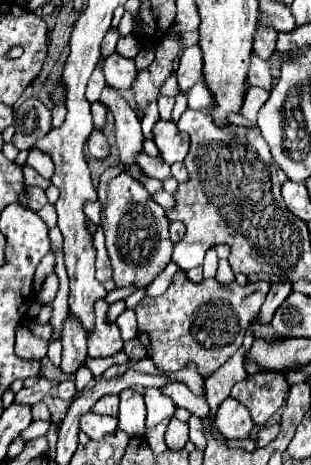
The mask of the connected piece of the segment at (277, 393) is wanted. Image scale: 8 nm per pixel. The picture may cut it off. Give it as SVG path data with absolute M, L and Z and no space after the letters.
M258 373L236 383L230 397L248 407L252 421L264 425L282 407L290 383L282 373Z

